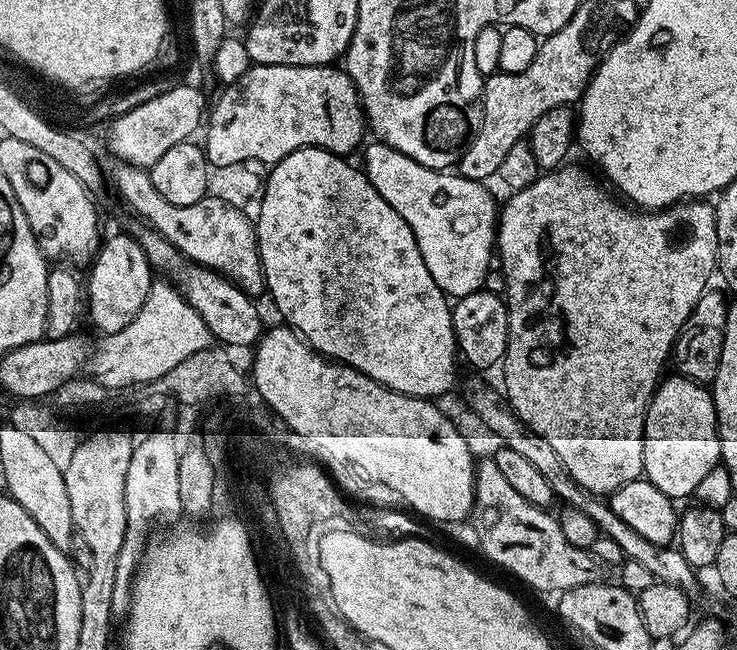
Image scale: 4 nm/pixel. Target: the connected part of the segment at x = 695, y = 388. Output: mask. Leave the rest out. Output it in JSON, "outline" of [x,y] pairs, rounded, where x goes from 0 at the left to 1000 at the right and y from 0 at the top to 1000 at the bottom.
{"outline":[[[921,575],[897,583],[874,635],[872,731],[898,760],[923,772],[927,763],[938,765],[953,734],[977,712],[977,672],[965,602]]]}

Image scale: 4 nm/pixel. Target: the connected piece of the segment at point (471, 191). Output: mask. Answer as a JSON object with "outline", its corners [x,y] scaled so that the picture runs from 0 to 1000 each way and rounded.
{"outline":[[[502,222],[493,229],[494,246],[499,251],[499,277],[507,292],[513,292],[513,298],[518,298],[518,305],[524,305],[524,311],[529,311],[529,317],[535,317],[540,329],[545,329],[551,348],[556,348],[567,372],[567,385],[578,403],[578,415],[583,415],[583,428],[589,428],[597,445],[613,458],[653,448],[657,429],[670,406],[670,371],[674,368],[676,312],[673,314],[672,305],[662,297],[664,285],[626,271],[613,262],[573,255],[562,249],[562,243],[551,243],[551,237],[526,222]]]}

